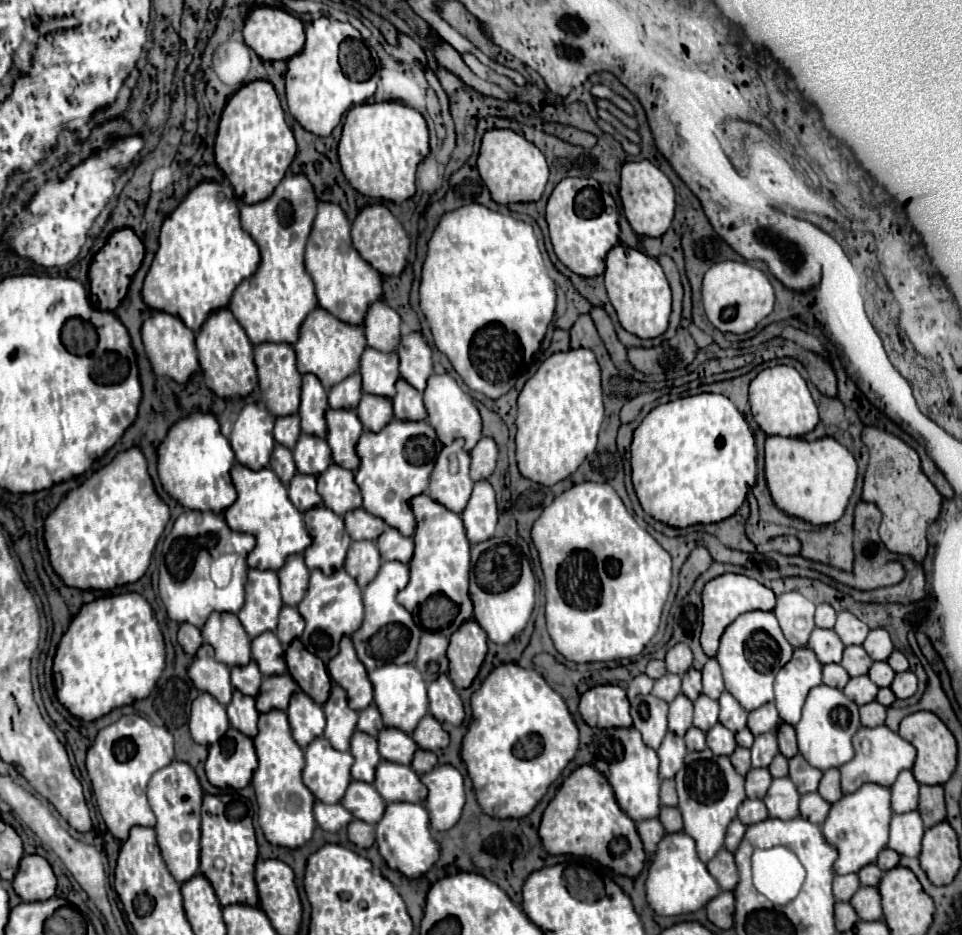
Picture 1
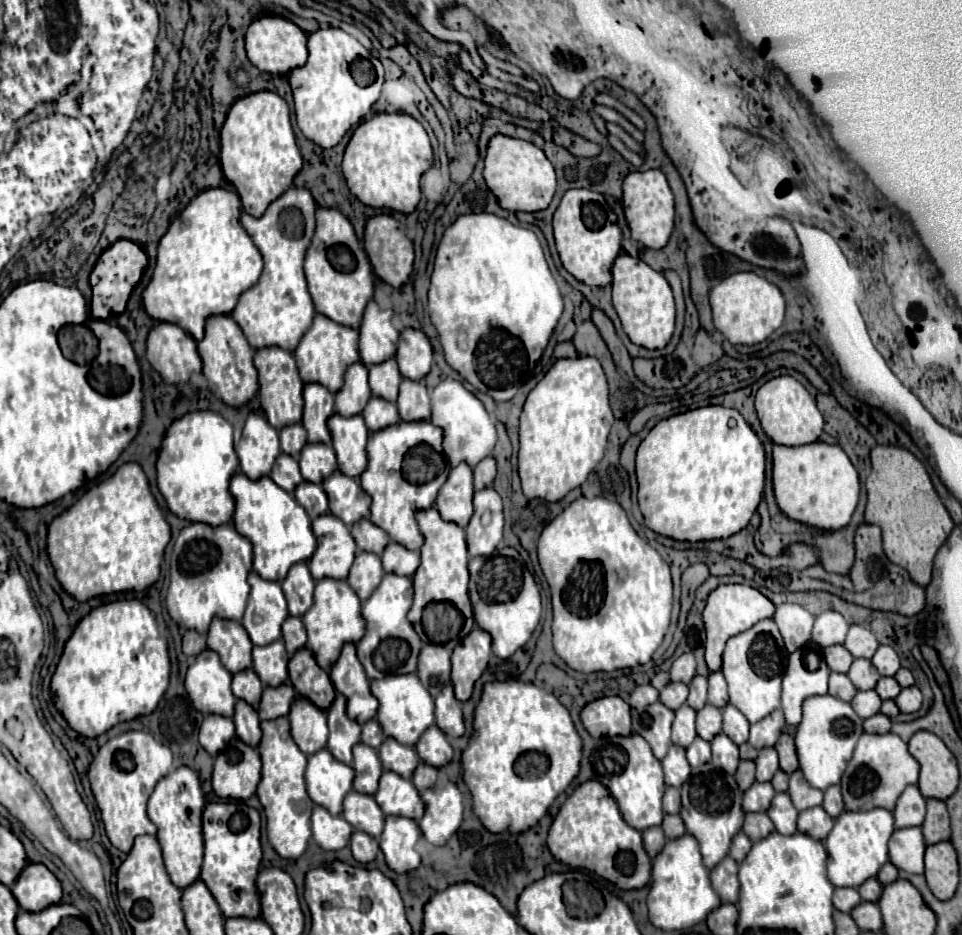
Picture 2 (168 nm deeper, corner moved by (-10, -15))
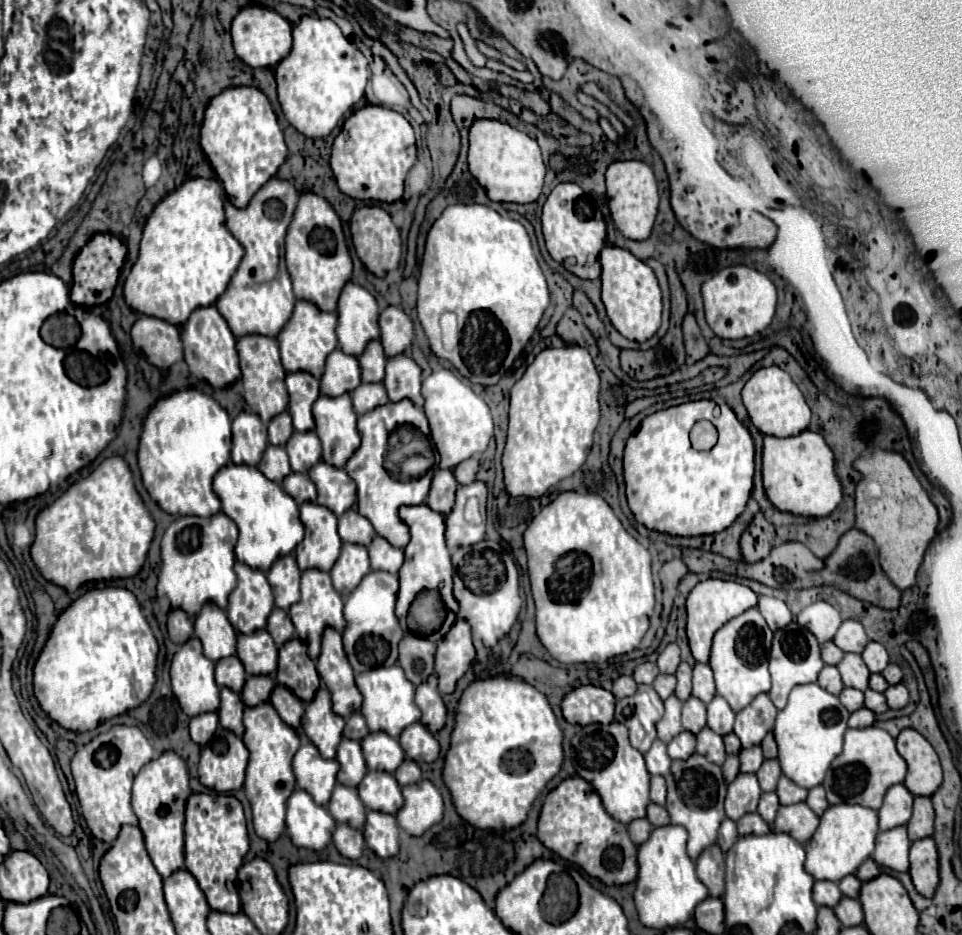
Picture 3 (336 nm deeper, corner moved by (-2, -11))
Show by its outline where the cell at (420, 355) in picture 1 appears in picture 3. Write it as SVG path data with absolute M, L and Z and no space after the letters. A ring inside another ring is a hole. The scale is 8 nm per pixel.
M388 306L380 314L380 340L388 358L406 354L414 340L414 324L400 306Z

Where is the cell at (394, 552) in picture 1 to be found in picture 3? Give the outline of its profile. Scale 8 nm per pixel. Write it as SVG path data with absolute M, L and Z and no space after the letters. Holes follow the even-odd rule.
M376 536L370 546L370 566L372 570L384 570L384 572L392 572L396 574L400 570L400 566L404 564L404 550L392 546L388 540Z

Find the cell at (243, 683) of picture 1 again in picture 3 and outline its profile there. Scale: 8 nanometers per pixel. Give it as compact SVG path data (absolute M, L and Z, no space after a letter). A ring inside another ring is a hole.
M228 656L216 662L216 684L218 686L232 688L234 692L240 694L240 688L244 688L244 680L246 680L246 670L236 656Z

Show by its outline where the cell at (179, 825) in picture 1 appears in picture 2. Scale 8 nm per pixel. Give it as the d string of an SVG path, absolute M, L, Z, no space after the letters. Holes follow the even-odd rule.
M180 766L168 776L164 776L152 790L148 800L148 818L156 824L158 832L156 838L162 848L164 866L168 870L168 876L174 886L186 888L192 882L198 880L200 868L202 868L202 854L204 854L204 842L202 842L202 810L204 810L204 794L200 788L198 774L188 768Z

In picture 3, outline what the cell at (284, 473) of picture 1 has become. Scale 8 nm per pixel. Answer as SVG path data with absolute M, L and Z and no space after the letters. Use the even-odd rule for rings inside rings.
M268 446L260 464L258 464L258 470L268 476L268 480L272 482L282 482L292 470L290 470L290 462L288 462L288 454L284 452L284 448L280 446Z

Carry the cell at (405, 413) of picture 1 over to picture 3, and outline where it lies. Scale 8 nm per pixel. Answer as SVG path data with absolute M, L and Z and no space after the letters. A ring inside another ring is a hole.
M402 354L388 360L384 386L392 402L400 402L408 398L412 400L412 404L416 404L416 408L422 408L424 398L420 394L420 382L422 382L420 366L410 356Z

